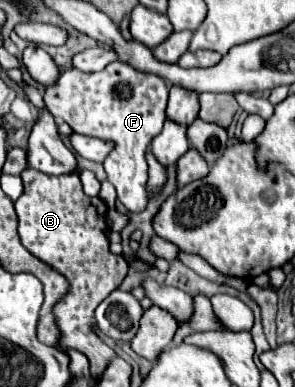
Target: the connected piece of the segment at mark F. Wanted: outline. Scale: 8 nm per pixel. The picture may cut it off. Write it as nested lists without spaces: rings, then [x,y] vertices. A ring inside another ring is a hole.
[[[117,60],[99,72],[85,74],[81,70],[67,70],[59,82],[45,90],[45,108],[65,120],[73,132],[115,142],[115,148],[105,158],[103,166],[107,180],[117,190],[117,200],[129,212],[141,212],[147,206],[147,160],[145,152],[153,136],[157,136],[165,122],[167,84],[155,74],[143,74],[129,64]]]

